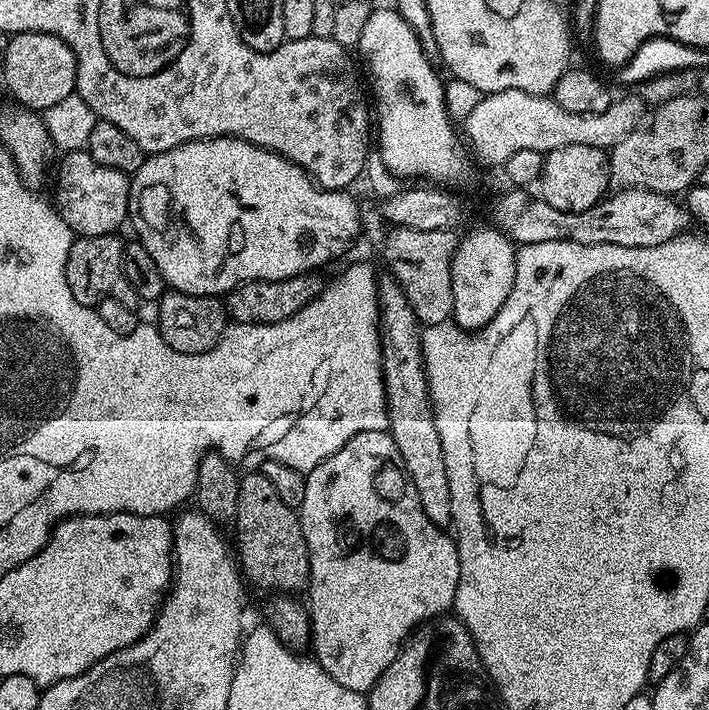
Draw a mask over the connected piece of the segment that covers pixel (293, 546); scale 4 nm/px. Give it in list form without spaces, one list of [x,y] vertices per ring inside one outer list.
[[[248,470],[240,476],[234,523],[237,540],[234,548],[247,583],[249,580],[265,588],[268,594],[300,594],[307,589],[310,558],[297,509],[282,502],[273,484],[259,470]]]

